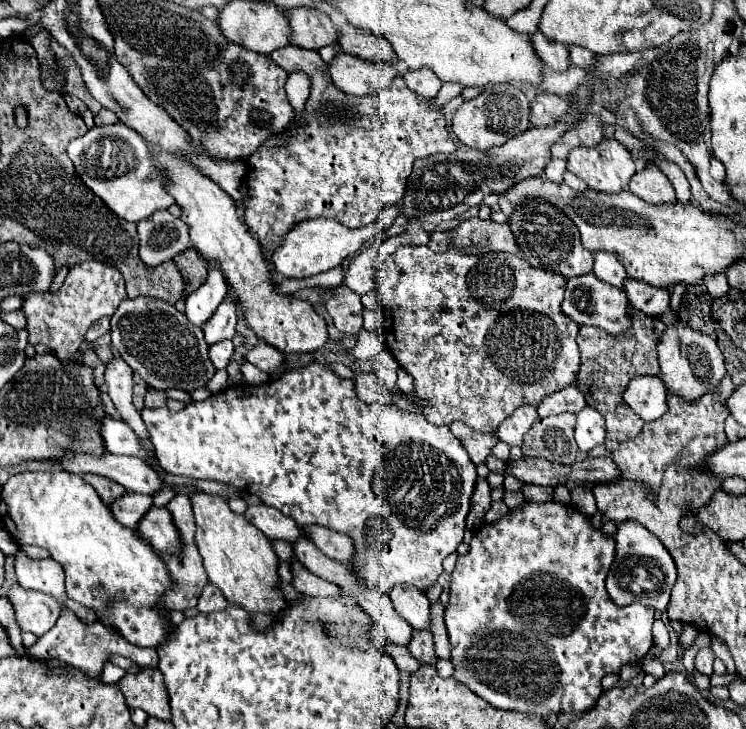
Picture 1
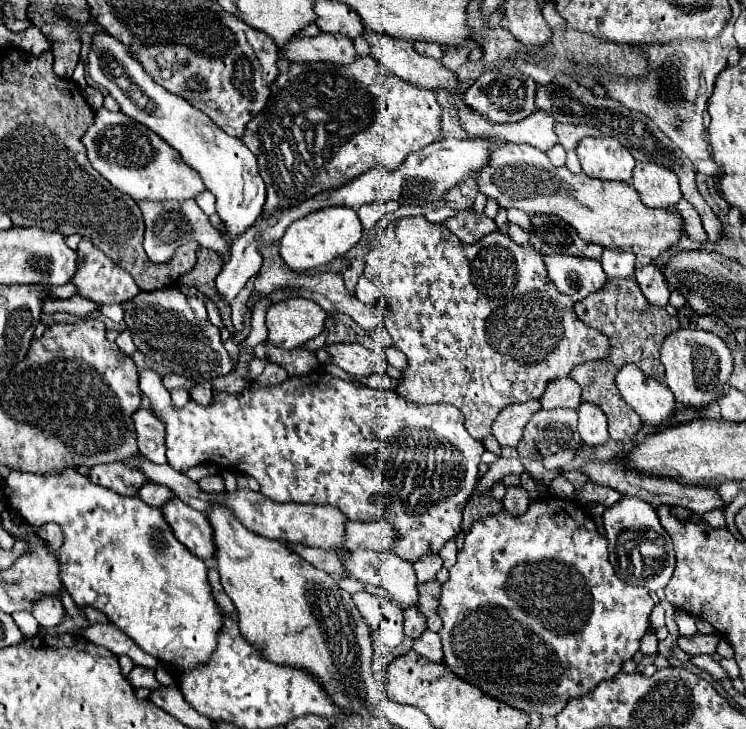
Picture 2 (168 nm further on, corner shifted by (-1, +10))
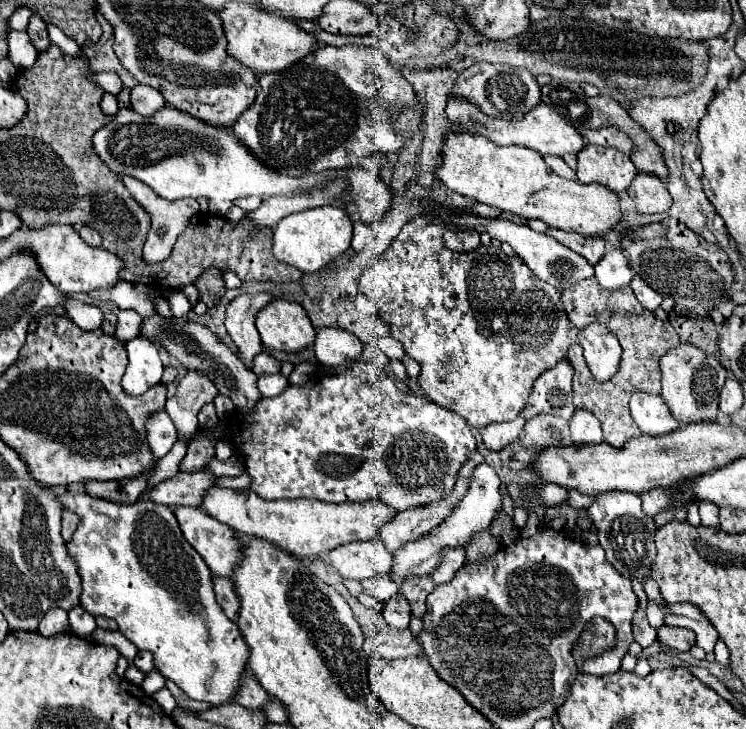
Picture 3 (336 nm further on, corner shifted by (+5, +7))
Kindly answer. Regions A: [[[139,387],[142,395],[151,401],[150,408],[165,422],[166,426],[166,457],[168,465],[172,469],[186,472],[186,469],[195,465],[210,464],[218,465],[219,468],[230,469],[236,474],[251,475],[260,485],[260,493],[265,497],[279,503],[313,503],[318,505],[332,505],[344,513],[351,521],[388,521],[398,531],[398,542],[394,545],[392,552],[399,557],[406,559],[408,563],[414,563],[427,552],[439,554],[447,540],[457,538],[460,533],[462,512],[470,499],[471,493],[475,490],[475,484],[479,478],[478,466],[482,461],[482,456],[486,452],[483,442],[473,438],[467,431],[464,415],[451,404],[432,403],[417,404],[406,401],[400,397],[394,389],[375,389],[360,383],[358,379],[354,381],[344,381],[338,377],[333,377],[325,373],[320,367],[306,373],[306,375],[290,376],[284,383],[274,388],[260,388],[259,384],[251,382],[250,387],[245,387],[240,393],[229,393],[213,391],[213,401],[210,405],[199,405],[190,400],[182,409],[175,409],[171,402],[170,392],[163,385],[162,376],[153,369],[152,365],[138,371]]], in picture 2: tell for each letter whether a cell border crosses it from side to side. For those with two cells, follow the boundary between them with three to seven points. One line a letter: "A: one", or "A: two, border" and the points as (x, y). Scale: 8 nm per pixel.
A: one

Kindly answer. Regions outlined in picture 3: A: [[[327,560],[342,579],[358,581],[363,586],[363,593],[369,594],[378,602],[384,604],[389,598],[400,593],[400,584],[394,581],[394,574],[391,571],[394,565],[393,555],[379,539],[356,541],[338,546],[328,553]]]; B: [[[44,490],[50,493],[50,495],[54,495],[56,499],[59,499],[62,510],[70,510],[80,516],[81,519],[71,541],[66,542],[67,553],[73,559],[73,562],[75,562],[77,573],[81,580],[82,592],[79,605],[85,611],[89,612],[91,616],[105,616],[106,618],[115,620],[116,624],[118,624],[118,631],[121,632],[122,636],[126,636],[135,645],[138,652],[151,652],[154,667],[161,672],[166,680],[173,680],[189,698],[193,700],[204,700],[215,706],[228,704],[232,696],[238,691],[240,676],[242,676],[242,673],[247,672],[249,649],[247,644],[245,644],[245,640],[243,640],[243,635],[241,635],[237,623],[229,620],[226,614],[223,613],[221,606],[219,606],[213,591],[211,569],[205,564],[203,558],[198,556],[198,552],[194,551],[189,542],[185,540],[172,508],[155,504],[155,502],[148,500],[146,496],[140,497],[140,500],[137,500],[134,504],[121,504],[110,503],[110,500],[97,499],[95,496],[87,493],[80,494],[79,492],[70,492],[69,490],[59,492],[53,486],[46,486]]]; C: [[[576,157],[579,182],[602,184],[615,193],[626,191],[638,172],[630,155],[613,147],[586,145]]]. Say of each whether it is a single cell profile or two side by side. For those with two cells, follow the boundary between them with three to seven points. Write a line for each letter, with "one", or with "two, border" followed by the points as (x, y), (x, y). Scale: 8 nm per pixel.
A: two, border (392, 577), (375, 575), (364, 579), (360, 583)
B: one
C: one

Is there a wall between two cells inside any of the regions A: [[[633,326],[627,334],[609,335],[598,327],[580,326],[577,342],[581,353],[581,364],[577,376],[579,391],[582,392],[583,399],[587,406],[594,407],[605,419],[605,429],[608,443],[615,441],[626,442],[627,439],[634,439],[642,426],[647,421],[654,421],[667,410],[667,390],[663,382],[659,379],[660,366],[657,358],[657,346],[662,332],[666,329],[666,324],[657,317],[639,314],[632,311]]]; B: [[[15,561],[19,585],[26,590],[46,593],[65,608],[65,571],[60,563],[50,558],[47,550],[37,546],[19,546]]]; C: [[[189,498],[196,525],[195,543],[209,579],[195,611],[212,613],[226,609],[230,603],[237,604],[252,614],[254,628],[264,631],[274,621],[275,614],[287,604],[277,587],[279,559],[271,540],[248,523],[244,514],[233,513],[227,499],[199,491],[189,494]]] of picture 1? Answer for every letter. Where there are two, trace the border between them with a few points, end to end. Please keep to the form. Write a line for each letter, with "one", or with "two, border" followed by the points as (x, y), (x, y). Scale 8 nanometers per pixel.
A: two, border (658, 376), (648, 374), (636, 376), (623, 391), (623, 400), (644, 422)
B: two, border (19, 550), (29, 558), (49, 558)
C: two, border (209, 583), (214, 584), (229, 603)

